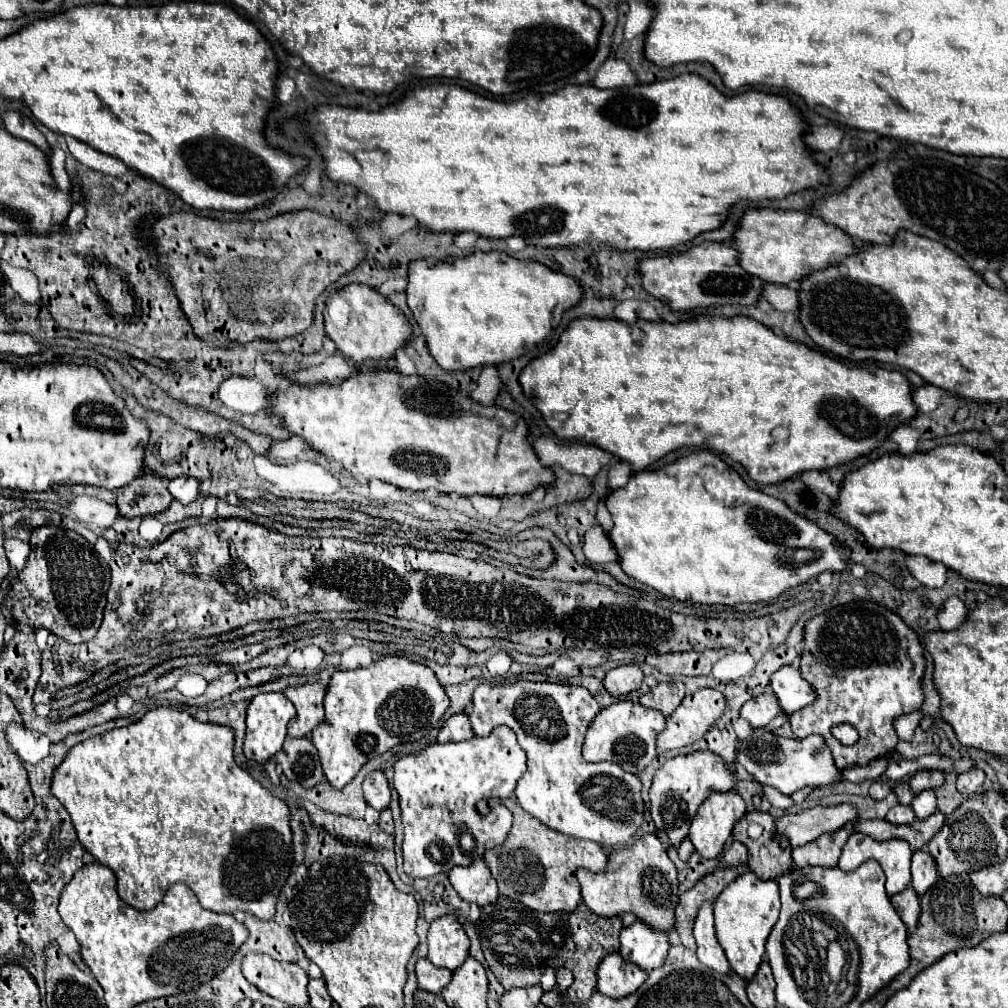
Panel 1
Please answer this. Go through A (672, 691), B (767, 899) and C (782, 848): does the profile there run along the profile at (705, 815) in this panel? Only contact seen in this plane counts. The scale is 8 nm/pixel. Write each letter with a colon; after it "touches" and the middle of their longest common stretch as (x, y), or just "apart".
A: apart
B: apart
C: touches (737, 822)

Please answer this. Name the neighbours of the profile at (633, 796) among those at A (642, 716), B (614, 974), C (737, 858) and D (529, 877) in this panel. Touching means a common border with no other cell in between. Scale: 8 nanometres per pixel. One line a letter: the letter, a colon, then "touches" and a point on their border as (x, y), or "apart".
A: touches (601, 761)
B: apart
C: apart
D: touches (554, 829)

